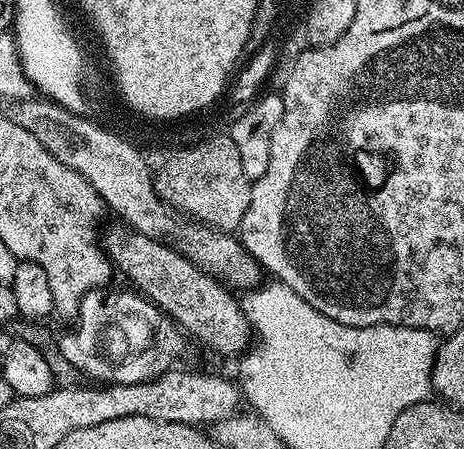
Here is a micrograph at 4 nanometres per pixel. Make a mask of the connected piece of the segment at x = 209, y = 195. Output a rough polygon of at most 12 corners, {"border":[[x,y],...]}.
{"border":[[214,139],[154,172],[168,207],[238,232],[252,179]]}

